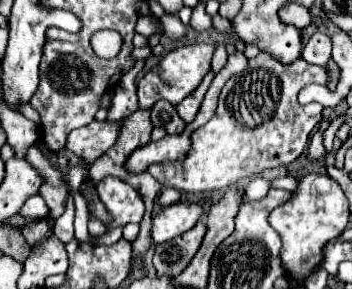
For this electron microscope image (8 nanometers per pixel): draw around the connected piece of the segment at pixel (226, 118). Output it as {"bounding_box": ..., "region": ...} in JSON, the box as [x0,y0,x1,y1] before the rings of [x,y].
{"bounding_box":[147,52,329,192],"region":[[[259,52],[249,60],[245,72],[233,76],[223,86],[215,116],[193,132],[193,146],[185,160],[153,164],[147,172],[163,186],[173,186],[181,192],[211,192],[227,188],[243,178],[253,178],[267,168],[289,166],[307,148],[309,130],[299,130],[297,126],[297,116],[301,110],[297,104],[297,94],[309,82],[327,86],[329,70],[323,66],[313,66],[305,60],[295,60],[285,66],[269,54]]]}

